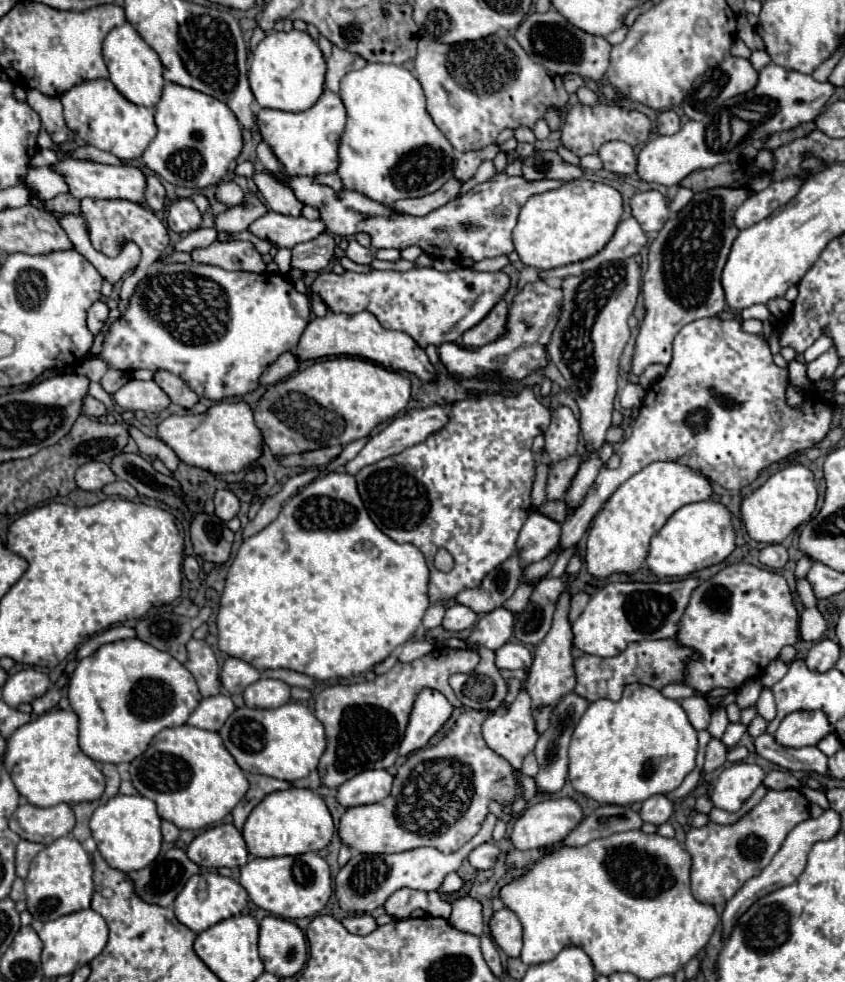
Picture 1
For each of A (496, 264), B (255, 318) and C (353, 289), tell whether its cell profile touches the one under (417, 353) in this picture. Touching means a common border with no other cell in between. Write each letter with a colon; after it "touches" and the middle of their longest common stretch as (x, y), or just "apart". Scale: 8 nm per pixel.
A: apart
B: touches (302, 334)
C: touches (380, 324)

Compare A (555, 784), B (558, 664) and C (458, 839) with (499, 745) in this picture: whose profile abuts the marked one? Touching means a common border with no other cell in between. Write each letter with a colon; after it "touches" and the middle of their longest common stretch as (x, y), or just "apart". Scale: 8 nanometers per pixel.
A: touches (536, 742)
B: touches (531, 710)
C: touches (489, 746)

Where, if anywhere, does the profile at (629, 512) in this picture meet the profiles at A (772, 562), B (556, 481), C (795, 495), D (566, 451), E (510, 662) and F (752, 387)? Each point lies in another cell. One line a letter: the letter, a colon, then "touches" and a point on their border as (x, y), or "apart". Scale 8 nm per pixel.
A: apart
B: apart
C: apart
D: apart
E: apart
F: touches (637, 472)

